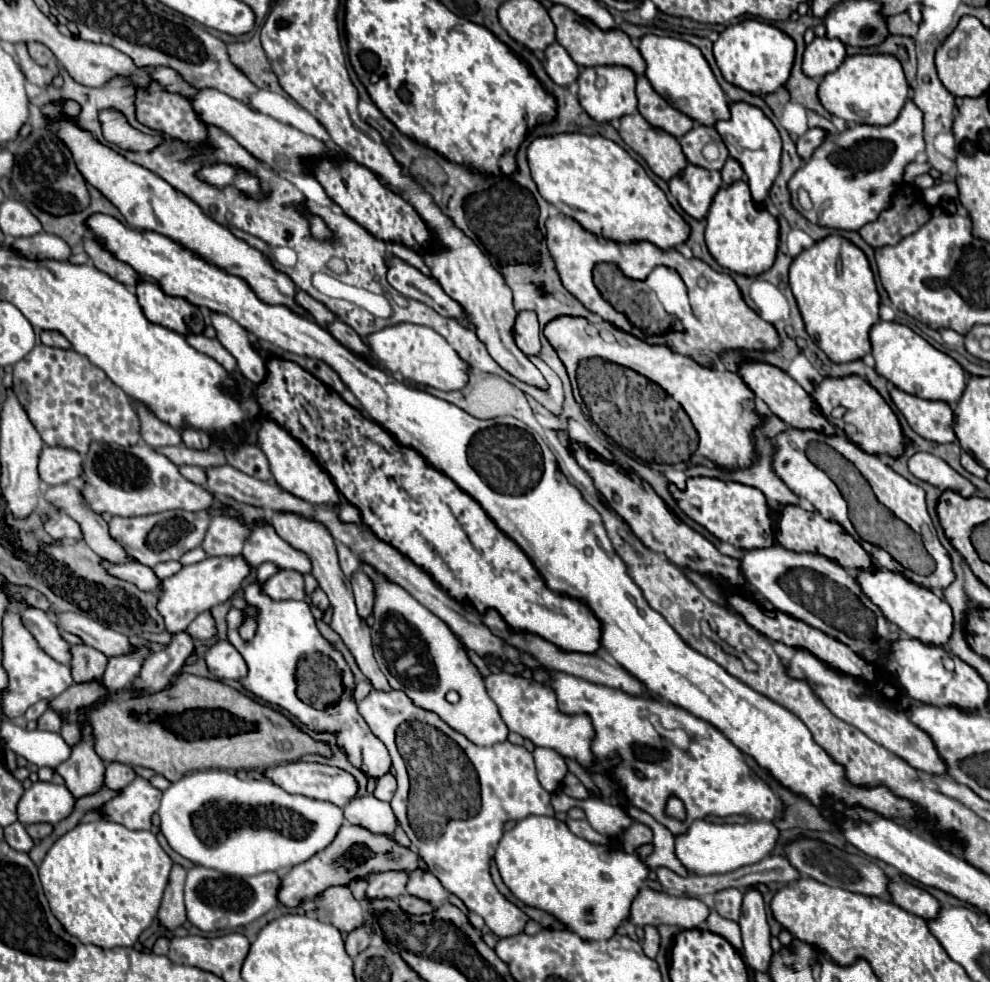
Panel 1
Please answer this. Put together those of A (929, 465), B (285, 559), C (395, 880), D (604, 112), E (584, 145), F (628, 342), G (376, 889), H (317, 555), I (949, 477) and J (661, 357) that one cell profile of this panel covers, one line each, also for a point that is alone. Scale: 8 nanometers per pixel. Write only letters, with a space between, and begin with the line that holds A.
A I
B
C G
D
E
F J
H

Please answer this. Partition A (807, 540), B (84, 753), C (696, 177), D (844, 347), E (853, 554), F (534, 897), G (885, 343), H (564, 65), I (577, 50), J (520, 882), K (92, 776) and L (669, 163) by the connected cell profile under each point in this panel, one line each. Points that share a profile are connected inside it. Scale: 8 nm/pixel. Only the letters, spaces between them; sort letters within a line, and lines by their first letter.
A E
B K
C
D
F J
G
H
I
L

